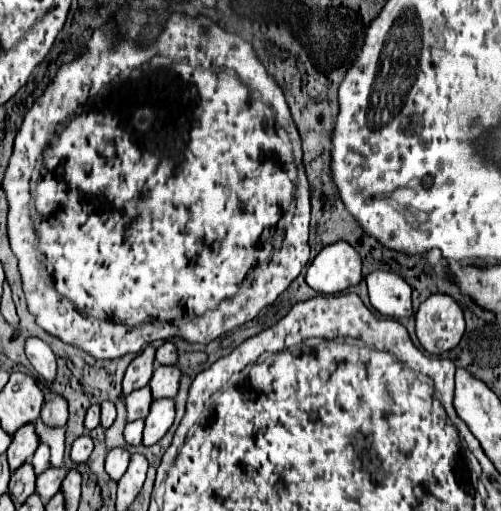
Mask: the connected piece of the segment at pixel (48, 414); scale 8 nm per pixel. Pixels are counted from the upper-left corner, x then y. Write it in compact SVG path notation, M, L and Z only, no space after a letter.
M59 395L43 405L41 419L49 427L63 427L67 423L67 401Z

